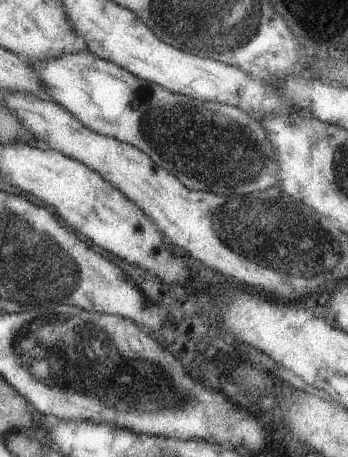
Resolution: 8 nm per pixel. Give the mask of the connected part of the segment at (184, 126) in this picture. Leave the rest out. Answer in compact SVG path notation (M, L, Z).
M81 51L81 53L71 53L71 55L61 55L61 57L49 57L49 59L25 59L27 65L31 65L31 69L39 75L41 79L41 85L43 85L43 93L57 105L61 105L63 109L67 109L71 115L75 115L85 127L89 127L91 131L95 133L101 133L105 137L113 137L113 139L119 139L121 143L127 143L127 145L133 145L137 147L139 151L143 151L145 155L151 157L151 161L157 165L157 167L163 167L165 171L169 171L171 175L175 175L185 187L193 189L193 191L203 191L203 193L215 193L219 197L243 197L243 195L249 195L251 191L259 191L259 189L265 189L265 187L271 187L275 185L277 181L277 161L275 161L275 155L273 155L273 147L271 143L267 141L267 135L261 127L261 123L257 119L253 119L249 113L241 111L239 107L225 107L225 105L217 105L217 103L201 103L201 101L195 101L191 97L185 97L185 95L177 95L173 91L167 91L163 89L161 85L155 85L155 83L149 83L129 71L125 71L123 67L115 65L115 63L109 63L109 61L103 61L99 57L95 57L93 53L89 51Z

